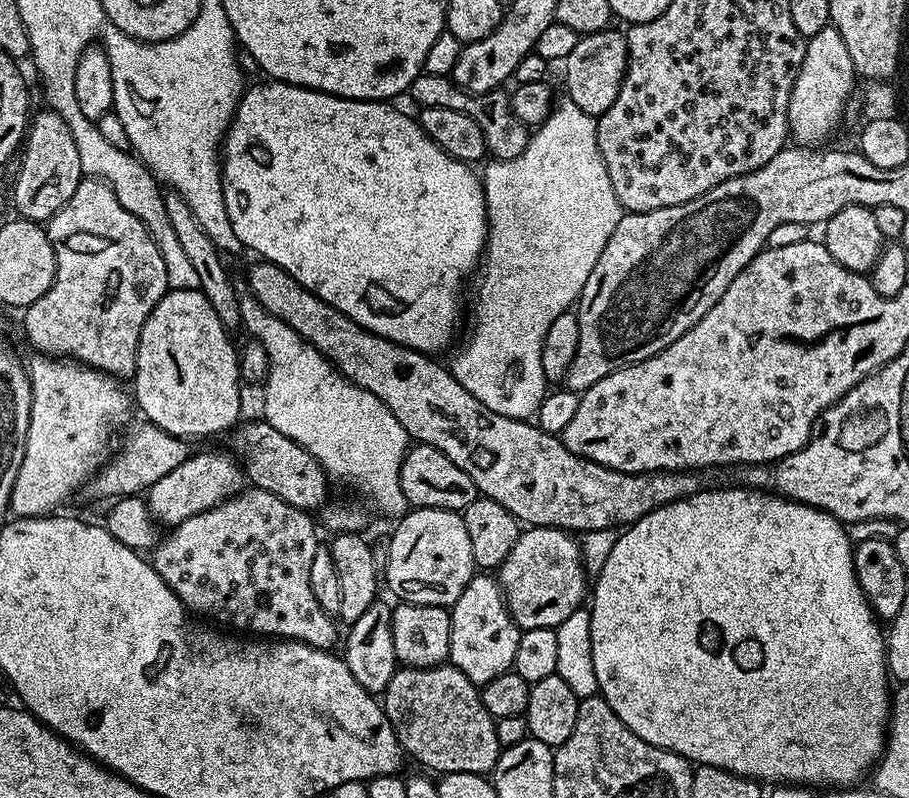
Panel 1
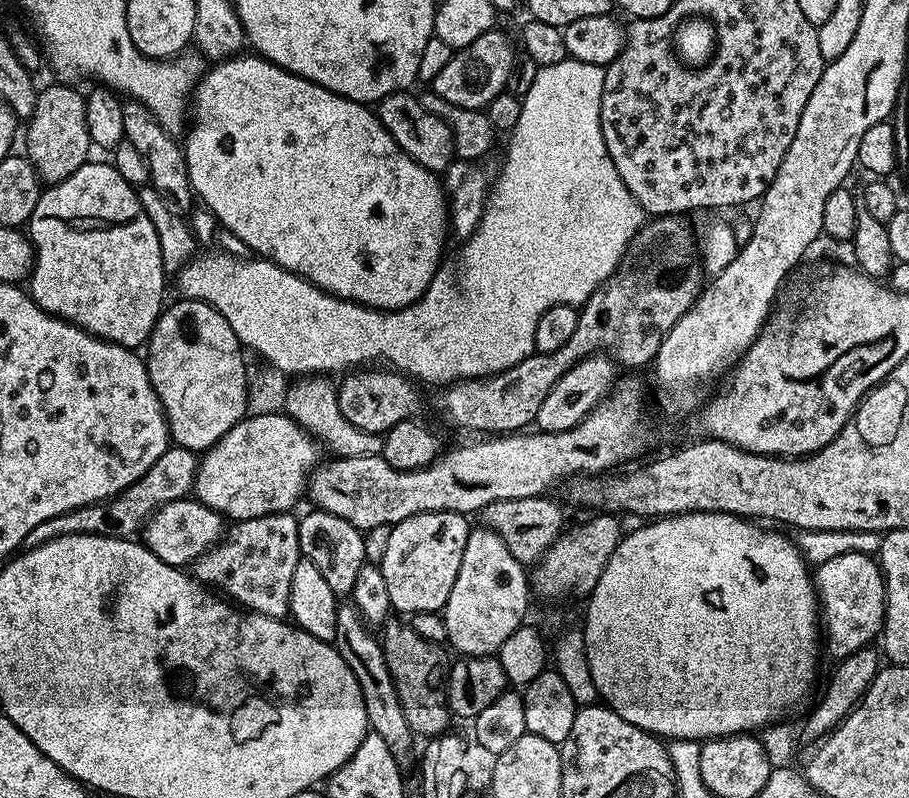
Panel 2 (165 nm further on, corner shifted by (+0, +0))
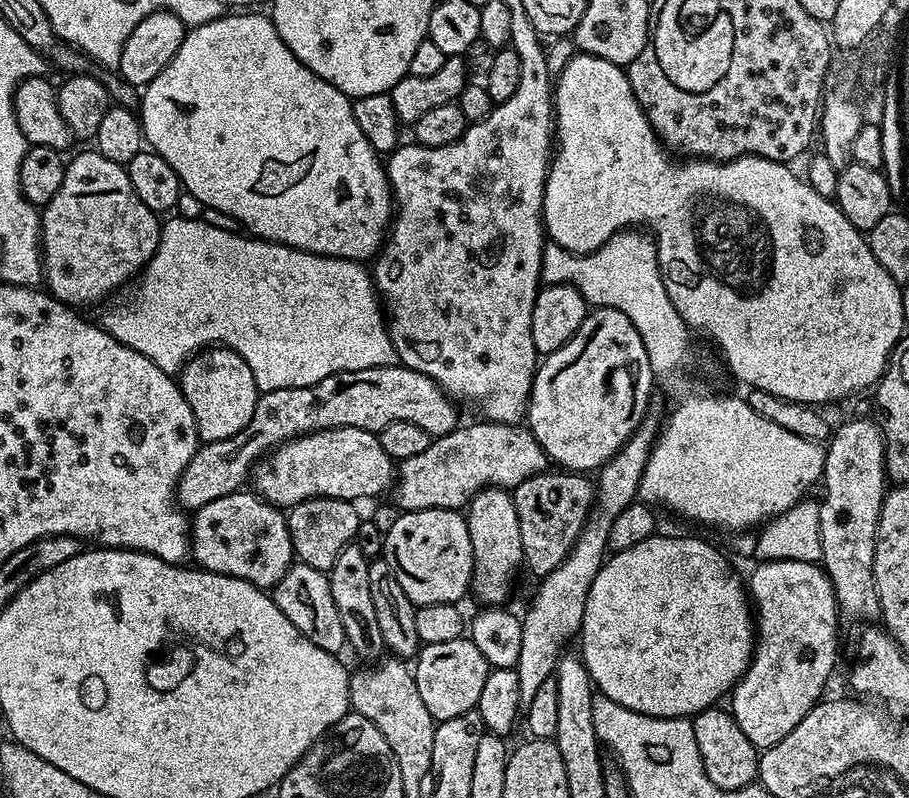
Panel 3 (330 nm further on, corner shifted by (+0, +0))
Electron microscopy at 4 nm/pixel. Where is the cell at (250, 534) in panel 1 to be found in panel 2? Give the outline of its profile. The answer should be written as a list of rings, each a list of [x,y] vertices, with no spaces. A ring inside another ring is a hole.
[[[292,512],[266,514],[249,520],[237,520],[225,531],[224,538],[208,548],[196,559],[194,575],[201,584],[223,594],[239,607],[258,614],[266,614],[275,620],[289,615],[290,581],[294,578],[294,566],[302,559],[298,546],[299,519]]]

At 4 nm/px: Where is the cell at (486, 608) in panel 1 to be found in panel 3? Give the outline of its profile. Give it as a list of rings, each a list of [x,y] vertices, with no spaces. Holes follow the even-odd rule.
[[[483,488],[477,496],[473,496],[466,508],[466,519],[472,543],[472,587],[471,595],[477,596],[484,606],[500,606],[512,592],[512,579],[516,576],[516,564],[524,559],[522,550],[522,530],[518,530],[518,514],[514,510],[511,491],[507,488]]]

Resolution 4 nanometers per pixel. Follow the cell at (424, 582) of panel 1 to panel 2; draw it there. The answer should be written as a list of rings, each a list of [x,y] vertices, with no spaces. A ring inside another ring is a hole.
[[[423,512],[392,525],[390,543],[379,565],[397,613],[440,612],[443,609],[446,598],[450,598],[454,578],[458,578],[458,566],[462,566],[462,550],[466,550],[470,531],[468,520],[467,515],[459,512]]]

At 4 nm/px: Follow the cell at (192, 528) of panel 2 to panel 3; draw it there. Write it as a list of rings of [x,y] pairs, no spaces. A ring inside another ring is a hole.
[[[252,490],[206,502],[206,506],[195,509],[190,516],[190,556],[205,572],[242,578],[271,590],[294,562],[285,513]]]

